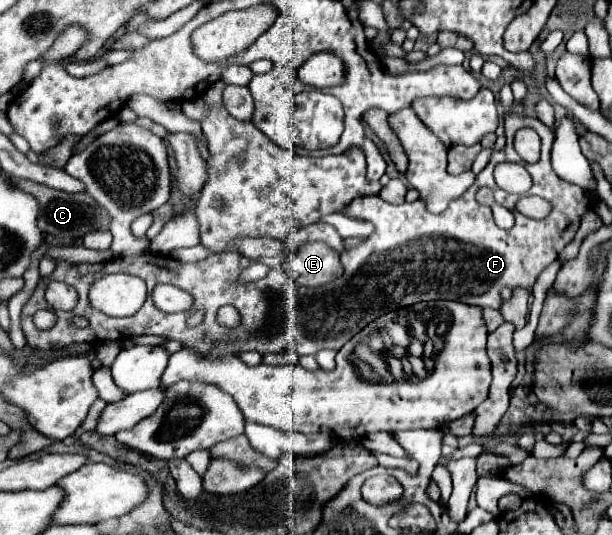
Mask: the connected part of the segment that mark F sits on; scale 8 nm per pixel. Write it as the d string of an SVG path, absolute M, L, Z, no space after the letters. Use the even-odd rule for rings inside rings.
M508 114L506 116L506 146L502 150L496 150L490 156L488 166L476 176L476 182L462 198L456 198L450 202L450 206L442 214L432 214L426 210L426 202L418 198L416 202L404 202L404 204L390 204L382 200L380 196L362 196L356 198L346 212L350 216L358 216L362 220L374 222L376 232L366 238L358 248L344 250L344 240L336 232L334 226L328 224L328 246L340 252L342 266L346 272L342 278L338 278L332 284L320 286L320 288L306 288L306 296L298 300L298 306L292 308L290 300L282 300L282 294L288 294L294 288L292 278L286 274L284 258L274 256L270 258L270 274L258 282L250 282L244 286L236 286L236 280L250 264L248 258L240 256L238 252L220 252L212 254L202 262L196 264L184 264L174 260L172 256L162 254L140 254L130 258L114 258L102 262L102 264L68 264L68 262L56 262L56 270L50 276L50 280L58 280L64 284L70 284L78 292L78 304L72 312L58 310L58 322L50 330L38 330L32 324L32 316L38 310L46 310L46 298L44 288L46 282L40 280L38 288L22 308L22 330L28 340L30 348L36 350L58 350L62 346L74 344L74 342L88 342L98 344L106 340L70 340L70 336L112 336L112 340L124 340L130 336L140 334L158 334L168 340L180 340L184 346L194 348L202 356L226 356L226 354L238 354L242 350L256 350L260 354L268 352L282 352L286 348L294 348L298 354L318 354L324 348L340 350L354 334L358 334L364 326L368 326L378 316L396 310L398 306L410 306L416 302L428 302L428 300L458 300L464 304L474 304L480 308L500 308L504 304L500 290L502 286L508 288L526 288L532 292L532 286L540 272L552 264L558 254L564 250L564 246L574 238L580 218L586 210L592 208L592 198L586 190L558 178L550 166L550 146L554 142L554 130L546 124L538 122L538 118L522 118ZM520 128L534 128L542 138L542 158L536 164L524 164L524 168L532 176L532 188L526 196L540 196L548 200L554 210L544 220L530 220L516 212L514 204L518 202L518 194L508 194L500 188L496 188L496 202L508 208L514 214L514 226L510 230L500 230L494 224L492 210L488 206L480 206L474 200L474 192L480 186L492 186L494 188L494 166L500 162L520 162L520 156L516 154L512 140L516 130ZM112 272L124 272L138 276L148 286L148 298L144 306L130 318L112 318L102 314L100 310L90 306L88 290L90 286ZM156 284L172 284L194 298L194 308L206 310L206 320L196 326L186 326L186 312L166 314L158 310L150 298ZM232 304L238 308L242 316L242 324L238 328L222 328L216 322L216 312L220 306ZM72 316L86 316L90 320L88 328L76 328L70 324Z

